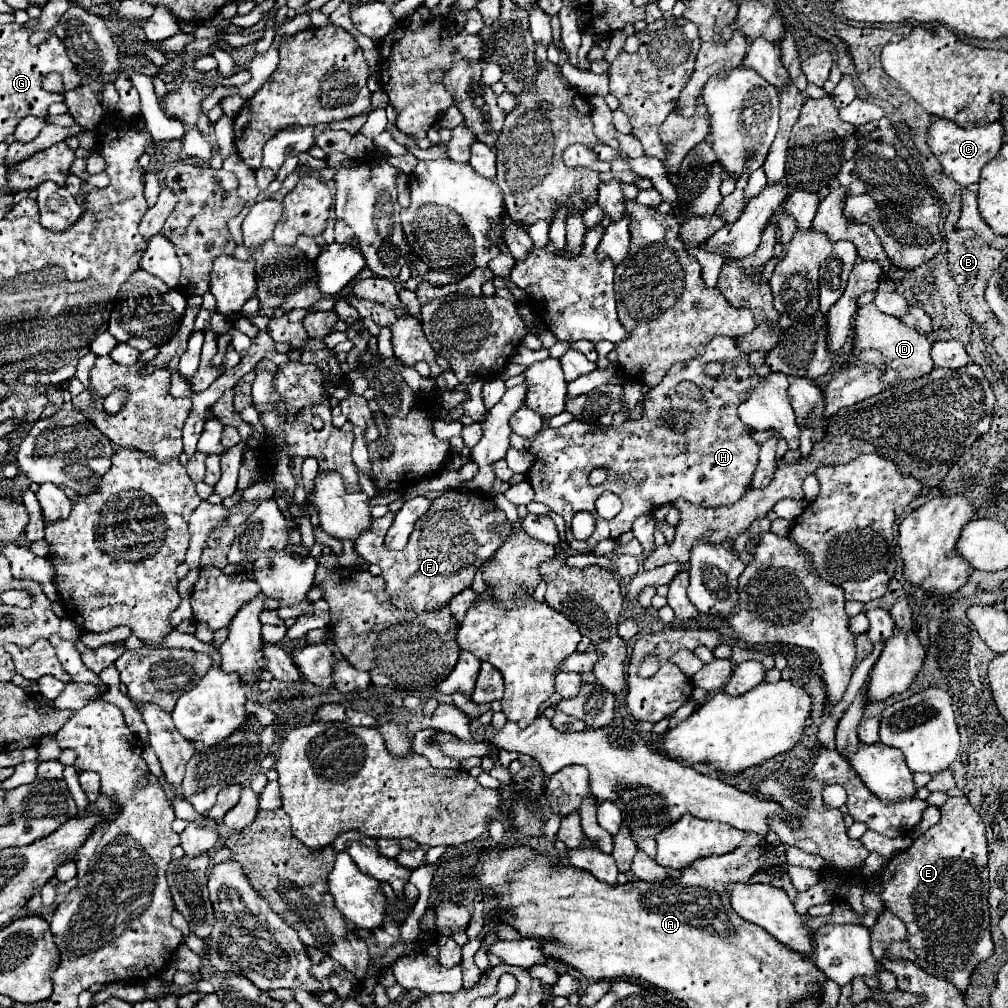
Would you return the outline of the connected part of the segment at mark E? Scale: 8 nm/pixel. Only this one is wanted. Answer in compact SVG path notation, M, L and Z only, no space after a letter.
M948 797L940 807L940 821L906 851L894 855L878 875L884 907L896 913L908 929L906 941L892 943L886 955L912 961L964 993L974 967L994 953L986 863L988 845L980 815L966 797Z

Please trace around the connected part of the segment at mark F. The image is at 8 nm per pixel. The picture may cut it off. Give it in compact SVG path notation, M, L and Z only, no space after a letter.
M448 489L442 499L434 499L432 507L426 511L426 543L422 537L412 537L410 545L402 551L386 549L384 535L392 525L392 519L392 513L374 519L372 527L356 539L354 549L368 563L376 563L382 569L390 603L398 609L410 609L416 613L442 609L452 597L456 597L456 593L468 589L476 571L496 553L494 541L496 547L500 547L510 531L504 511L496 507L492 497L480 497L480 493L464 493L456 489Z

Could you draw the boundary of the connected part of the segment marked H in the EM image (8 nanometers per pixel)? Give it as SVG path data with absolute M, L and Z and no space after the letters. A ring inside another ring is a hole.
M716 337L702 357L676 363L666 377L650 389L644 399L644 415L640 421L624 421L620 427L572 421L558 429L542 429L530 445L536 461L526 473L526 479L536 493L534 501L548 505L564 517L568 545L580 553L592 553L596 543L602 539L618 539L622 533L632 529L636 517L652 513L660 505L672 503L680 497L702 507L734 505L750 489L752 471L756 469L756 441L752 439L752 429L740 421L736 409L740 401L748 397L748 389L754 389L760 381L764 381L764 377L760 377L748 363L748 353L740 351L734 339ZM710 361L732 363L734 369L728 377L710 377L704 373L704 365ZM682 381L694 383L702 391L702 401L688 399L694 401L692 411L698 421L694 421L686 433L676 433L662 423L662 413L676 409L682 401L676 391ZM598 467L608 469L608 479L602 485L592 487L588 483L588 475ZM636 469L648 473L648 479L642 485L626 487L616 481L618 475ZM604 491L612 491L622 499L624 507L614 519L602 519L596 513L594 503ZM578 511L588 511L596 519L596 529L586 541L576 541L570 529L570 521Z

